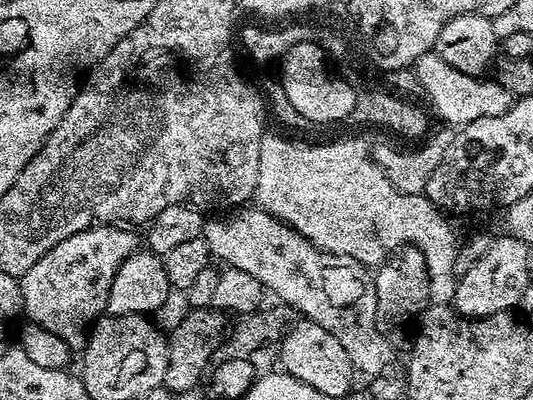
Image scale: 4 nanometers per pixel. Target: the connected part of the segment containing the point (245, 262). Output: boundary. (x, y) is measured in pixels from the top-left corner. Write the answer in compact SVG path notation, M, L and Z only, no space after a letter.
M244 207L233 212L232 215L232 218L228 218L228 215L216 215L213 216L216 217L213 221L211 218L204 222L202 236L217 262L225 261L223 264L227 268L246 271L246 275L254 275L254 279L261 281L271 296L273 293L276 299L289 305L297 314L318 323L318 327L326 327L326 331L330 331L330 335L334 335L334 339L342 343L346 355L350 355L353 366L358 367L359 372L360 369L364 373L370 372L372 365L383 367L393 364L392 345L388 342L391 340L376 320L378 315L376 279L369 266L350 255L327 253L325 249L319 249L313 241L306 240L287 221L280 220L265 209Z

